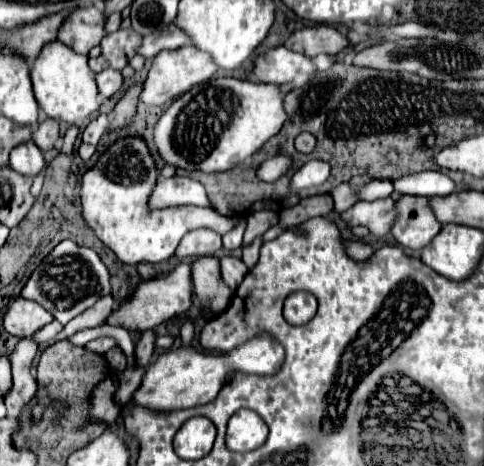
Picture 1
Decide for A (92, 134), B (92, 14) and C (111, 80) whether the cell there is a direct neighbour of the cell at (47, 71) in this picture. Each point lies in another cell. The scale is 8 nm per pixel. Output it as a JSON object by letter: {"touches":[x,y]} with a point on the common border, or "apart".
{"A":{"touches":[91,118]},"B":{"touches":[72,49]},"C":{"touches":[96,85]}}

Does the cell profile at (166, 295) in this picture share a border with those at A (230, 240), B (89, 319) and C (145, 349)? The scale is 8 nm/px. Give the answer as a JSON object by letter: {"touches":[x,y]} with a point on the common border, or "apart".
{"A":"apart","B":{"touches":[109,316]},"C":{"touches":[146,329]}}

